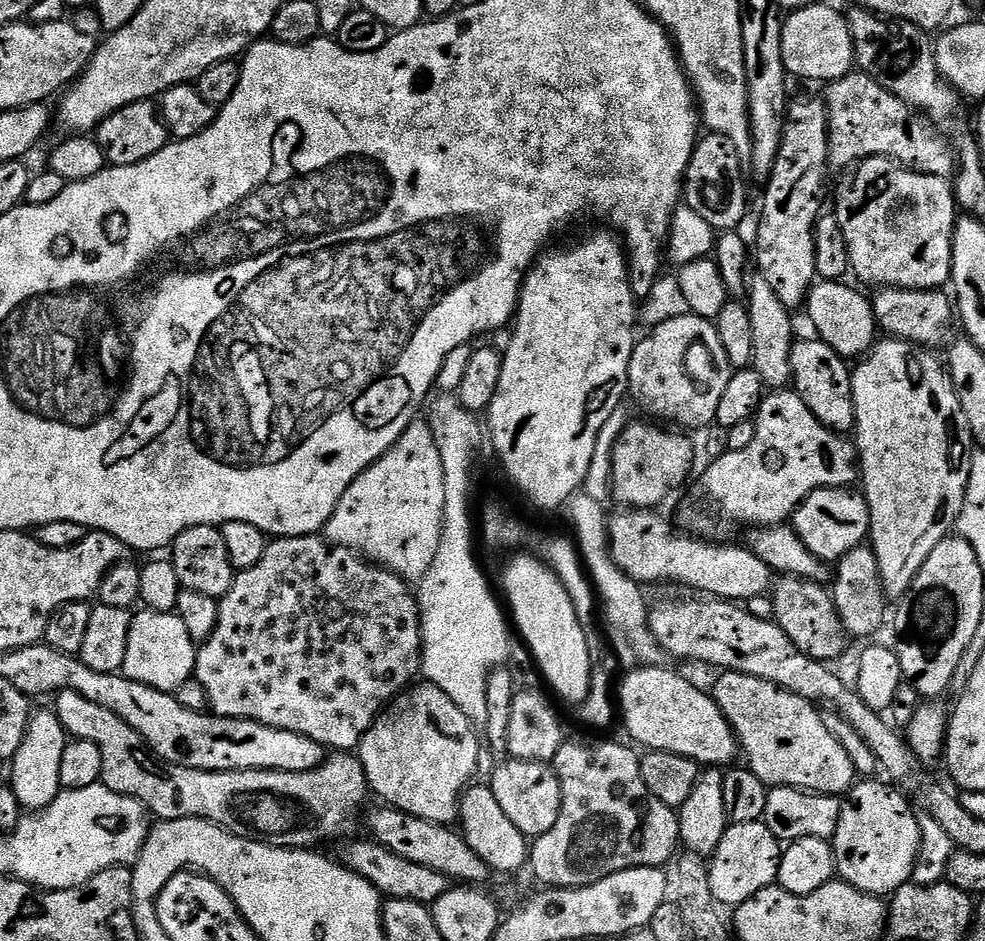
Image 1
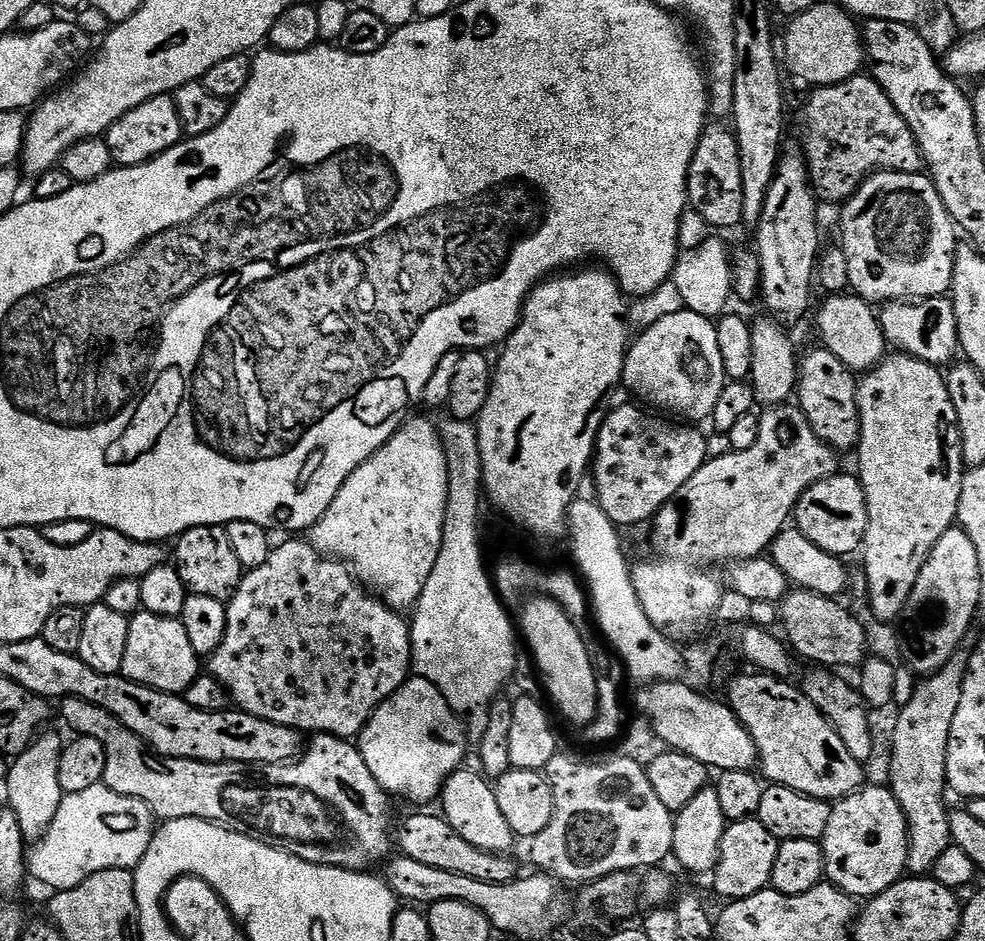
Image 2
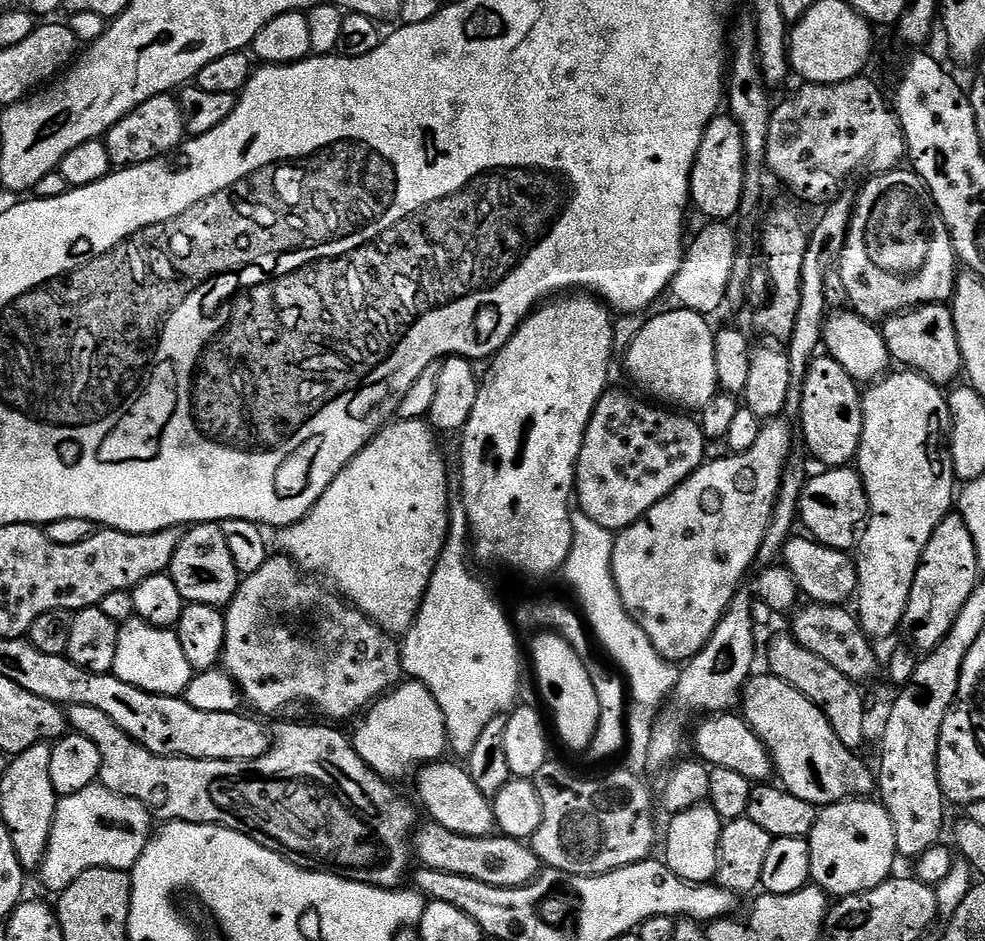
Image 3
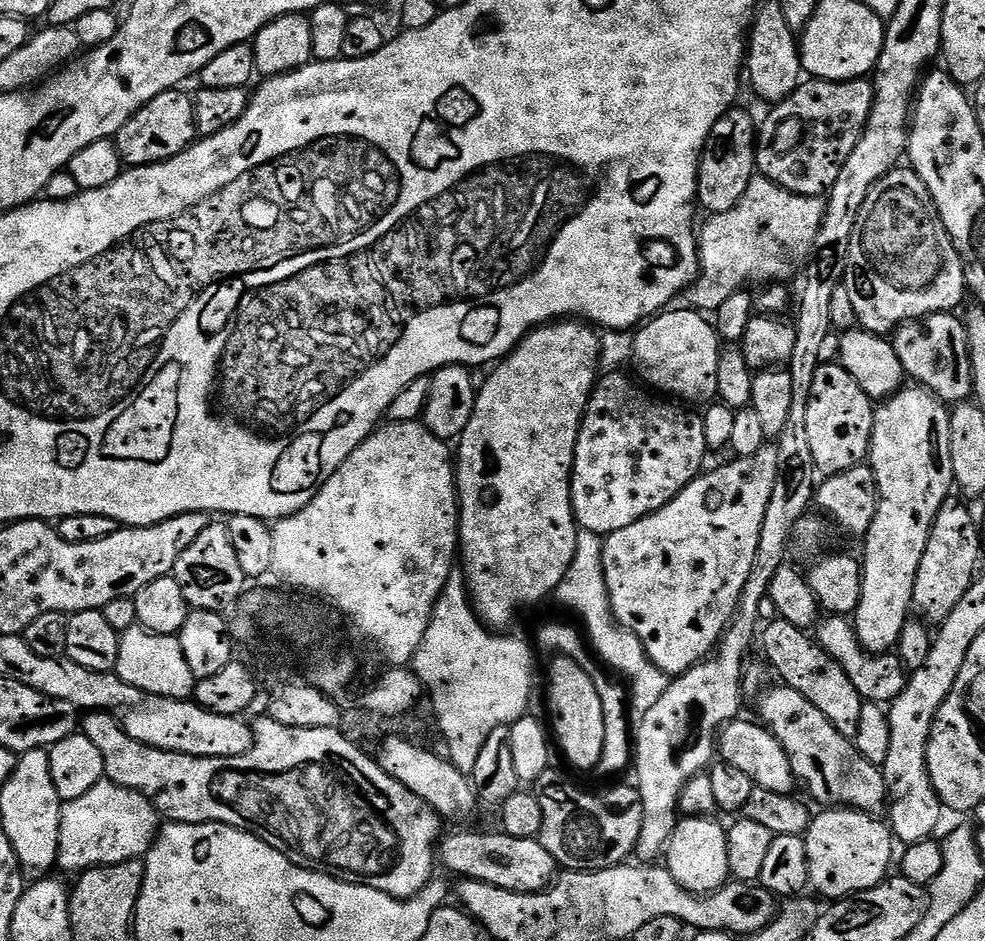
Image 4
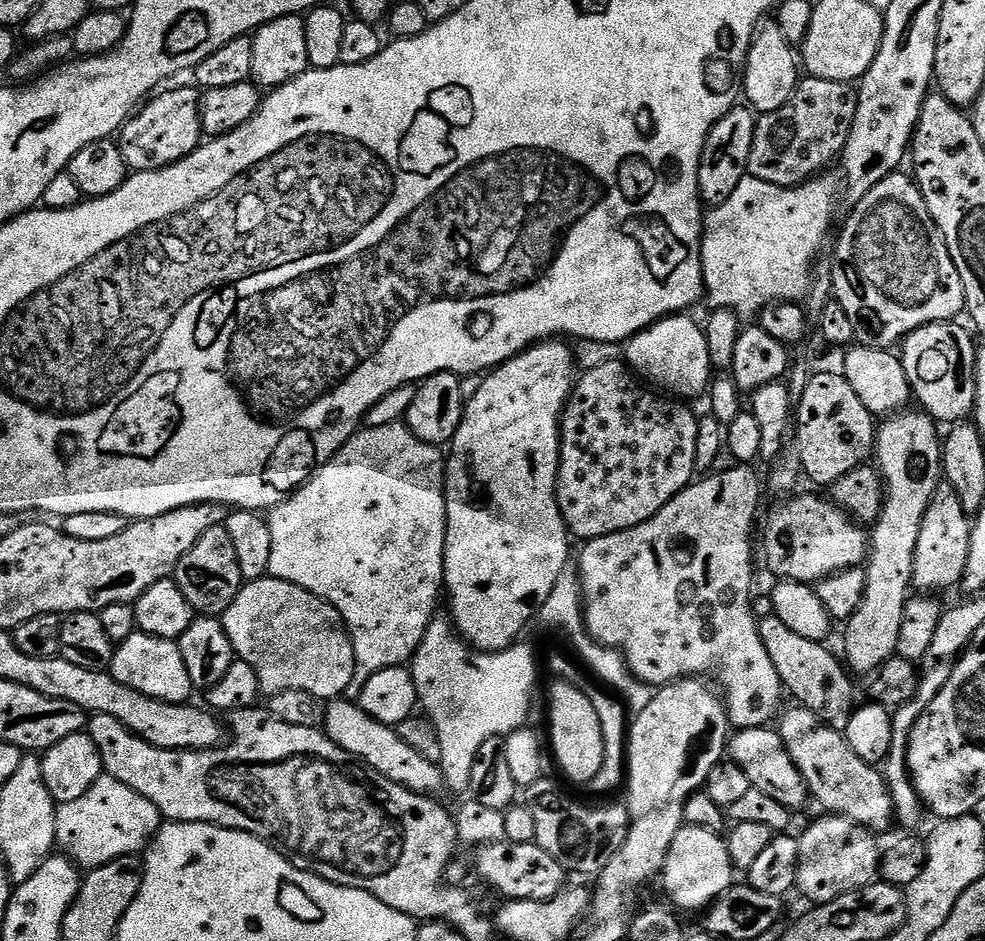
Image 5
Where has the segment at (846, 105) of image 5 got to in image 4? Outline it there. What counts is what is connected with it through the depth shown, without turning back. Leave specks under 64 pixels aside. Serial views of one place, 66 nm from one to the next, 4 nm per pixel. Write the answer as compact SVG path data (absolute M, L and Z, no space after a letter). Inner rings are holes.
M805 79L758 124L756 134L756 172L796 196L823 197L834 186L846 158L854 150L860 133L872 113L872 85L867 79Z

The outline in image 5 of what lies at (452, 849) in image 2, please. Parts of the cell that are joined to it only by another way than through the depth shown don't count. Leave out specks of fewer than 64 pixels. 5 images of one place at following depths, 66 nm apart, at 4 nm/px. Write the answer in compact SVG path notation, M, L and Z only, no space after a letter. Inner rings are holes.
M505 839L477 847L476 872L508 900L549 900L566 887L564 867L538 843L512 844Z

